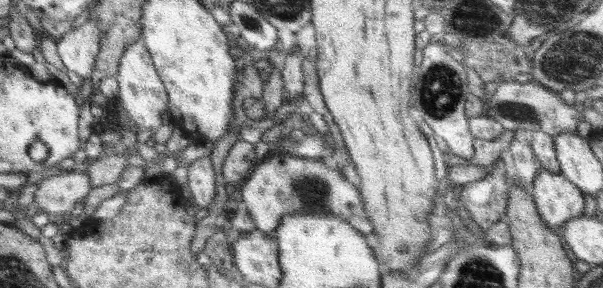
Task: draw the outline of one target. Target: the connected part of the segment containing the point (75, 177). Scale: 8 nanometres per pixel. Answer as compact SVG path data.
M76 167L71 171L61 172L59 175L51 176L39 182L33 202L39 207L39 212L46 212L49 216L63 215L72 211L76 202L87 197L92 189L90 175L85 172L85 167Z

